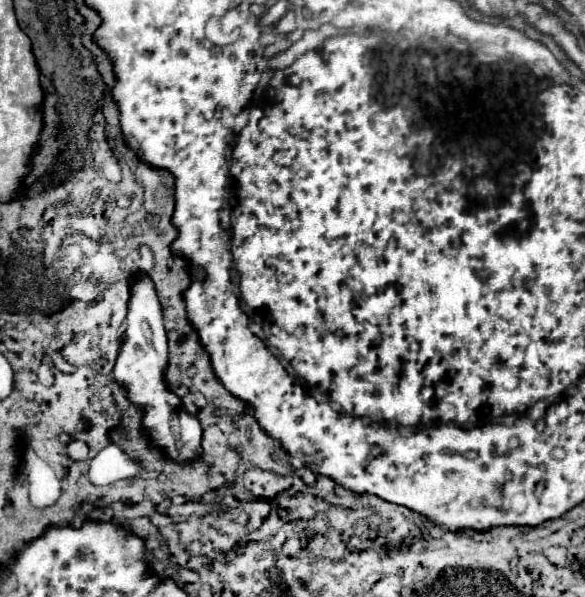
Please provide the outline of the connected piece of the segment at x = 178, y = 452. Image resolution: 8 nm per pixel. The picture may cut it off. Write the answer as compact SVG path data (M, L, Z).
M140 274L132 286L132 298L128 306L128 328L120 346L120 356L114 366L114 380L128 390L128 398L144 408L144 428L152 438L152 444L162 446L172 460L188 460L200 456L202 428L196 418L184 412L176 394L168 392L164 382L164 370L168 362L166 332L162 324L162 308L156 298L156 290L148 276Z

